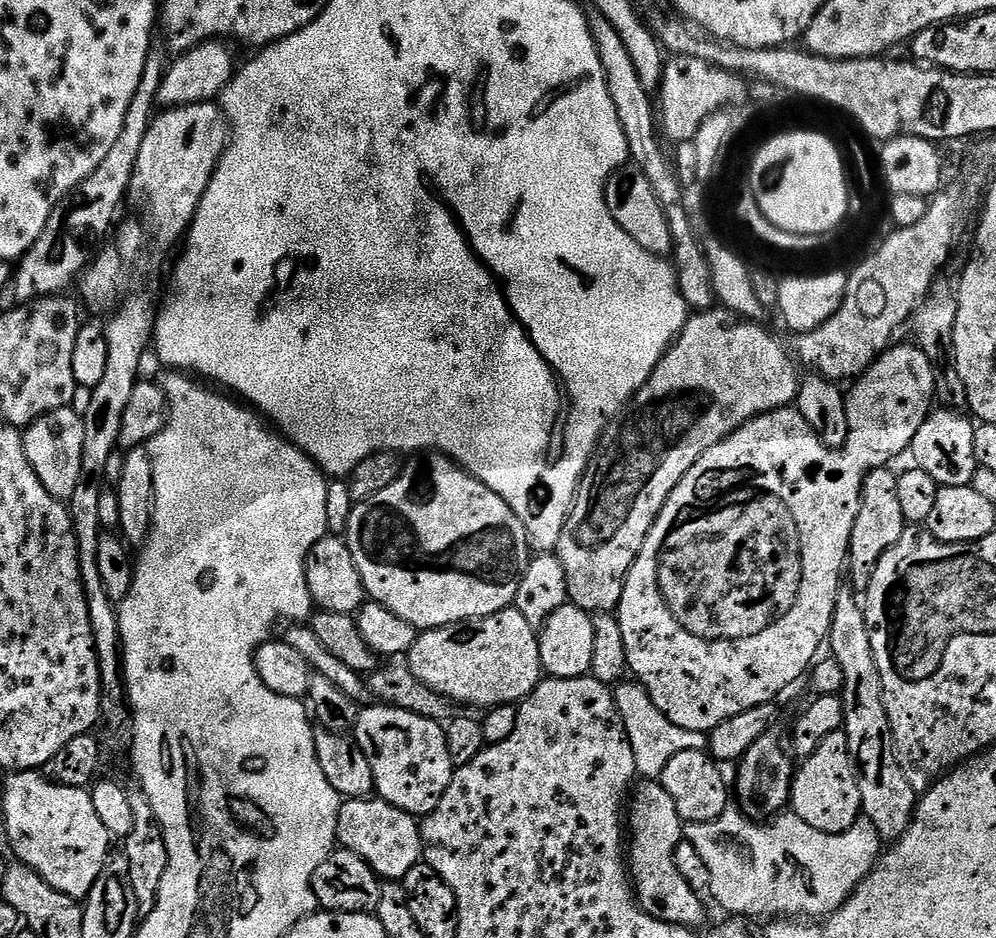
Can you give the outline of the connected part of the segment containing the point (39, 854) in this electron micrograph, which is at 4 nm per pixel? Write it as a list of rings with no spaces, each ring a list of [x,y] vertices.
[[[36,770],[14,772],[7,779],[4,784],[4,828],[8,831],[8,840],[16,855],[13,857],[19,863],[34,869],[45,882],[54,886],[54,890],[83,901],[110,859],[108,847],[114,844],[106,826],[102,826],[102,818],[98,818],[98,810],[94,810],[91,791],[88,788],[58,786]]]

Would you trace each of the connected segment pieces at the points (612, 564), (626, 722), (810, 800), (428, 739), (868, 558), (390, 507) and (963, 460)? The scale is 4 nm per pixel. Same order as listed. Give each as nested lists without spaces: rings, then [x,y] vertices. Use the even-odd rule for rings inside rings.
[[[709,310],[689,315],[684,329],[660,359],[654,374],[636,392],[631,404],[608,425],[600,445],[588,463],[576,501],[562,530],[555,555],[566,570],[568,598],[582,610],[593,614],[612,614],[620,607],[622,590],[630,566],[638,558],[658,514],[670,494],[692,469],[694,462],[718,442],[764,412],[787,408],[796,399],[801,373],[796,373],[792,356],[764,329],[760,322],[737,318],[727,310]]]
[[[621,682],[615,685],[614,695],[616,698],[616,709],[622,718],[622,726],[626,726],[626,734],[630,738],[630,746],[634,750],[634,762],[637,773],[644,778],[658,778],[662,770],[666,770],[666,762],[674,758],[674,754],[682,754],[686,750],[703,752],[708,747],[708,737],[703,732],[686,730],[682,726],[674,726],[654,706],[647,690],[639,682]]]
[[[842,730],[826,737],[818,746],[818,750],[814,750],[814,754],[810,754],[807,760],[799,765],[798,771],[792,777],[790,808],[794,815],[806,822],[806,826],[814,826],[814,830],[822,830],[826,834],[842,834],[850,830],[856,820],[861,819],[862,809],[856,771],[848,749],[848,739]]]
[[[381,702],[375,706],[377,708],[361,707],[354,729],[354,739],[358,746],[362,746],[362,754],[366,754],[370,761],[370,770],[374,770],[375,795],[387,804],[398,806],[398,810],[409,812],[417,818],[428,816],[436,809],[438,802],[442,802],[442,794],[446,794],[454,771],[450,762],[450,750],[446,746],[445,725],[438,720],[410,714],[410,710],[390,708]]]
[[[891,467],[875,468],[868,473],[862,488],[862,502],[858,510],[858,518],[854,518],[854,530],[850,534],[850,546],[846,561],[846,572],[852,581],[851,587],[857,593],[867,593],[870,580],[878,562],[882,562],[882,554],[902,538],[906,521],[902,514],[902,505],[898,499],[898,475]]]
[[[439,454],[409,459],[402,475],[386,490],[359,501],[350,514],[346,543],[354,554],[365,593],[418,630],[479,620],[509,607],[530,559],[530,537],[518,514],[494,490],[475,480],[449,456]]]
[[[943,406],[928,413],[926,422],[918,426],[918,434],[914,434],[914,442],[910,449],[915,467],[926,470],[930,478],[941,488],[950,486],[969,486],[978,467],[974,454],[974,434],[976,424],[960,410]]]

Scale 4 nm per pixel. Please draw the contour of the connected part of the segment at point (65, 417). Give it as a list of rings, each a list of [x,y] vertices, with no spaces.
[[[72,406],[47,412],[23,429],[22,435],[26,458],[30,458],[30,466],[34,466],[34,474],[38,474],[42,486],[54,498],[71,500],[74,490],[78,490],[78,478],[82,478],[82,445],[86,442],[83,415]]]

